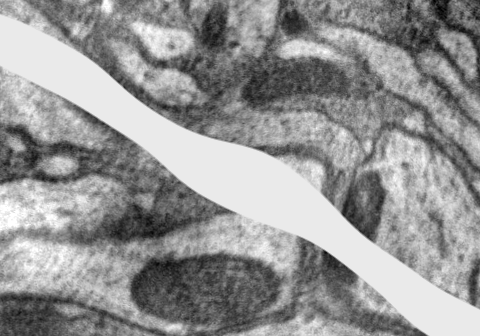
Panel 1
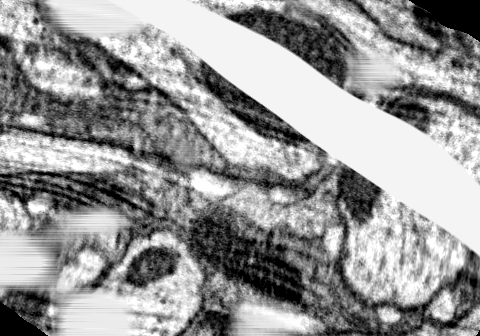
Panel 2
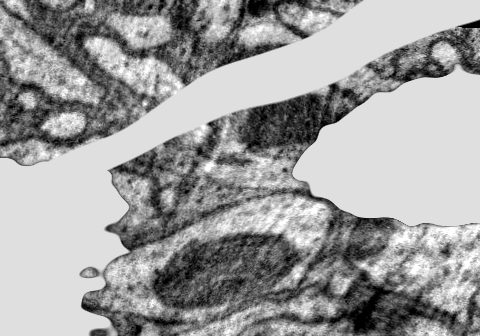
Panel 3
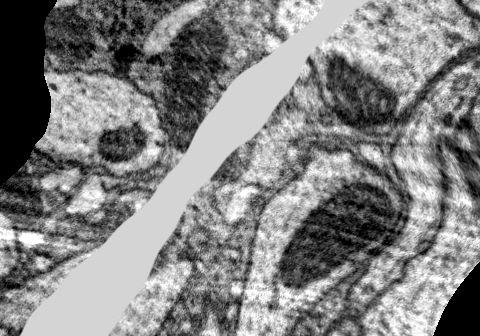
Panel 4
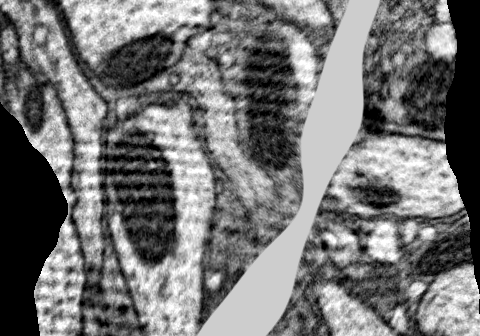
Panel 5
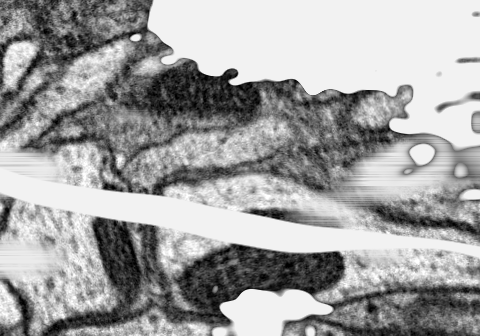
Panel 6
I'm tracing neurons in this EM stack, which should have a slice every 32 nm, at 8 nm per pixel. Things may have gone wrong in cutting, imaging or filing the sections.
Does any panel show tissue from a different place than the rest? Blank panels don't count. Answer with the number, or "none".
none

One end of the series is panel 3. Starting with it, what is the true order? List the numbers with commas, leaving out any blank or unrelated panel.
3, 1, 6, 5, 4, 2

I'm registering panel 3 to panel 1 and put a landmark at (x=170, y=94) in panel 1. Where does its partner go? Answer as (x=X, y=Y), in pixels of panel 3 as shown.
(x=149, y=83)

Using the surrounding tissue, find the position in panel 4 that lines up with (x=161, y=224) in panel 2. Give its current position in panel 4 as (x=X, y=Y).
(x=154, y=173)

